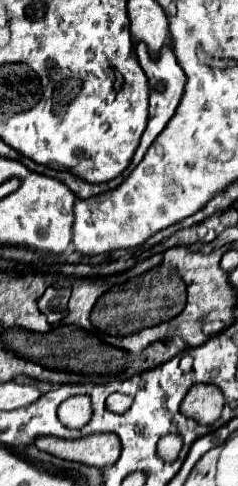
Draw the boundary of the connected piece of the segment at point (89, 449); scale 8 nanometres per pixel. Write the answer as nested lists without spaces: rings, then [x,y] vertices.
[[[109,433],[89,435],[83,439],[75,439],[75,441],[39,437],[35,441],[35,447],[45,453],[51,453],[59,459],[85,463],[85,465],[91,465],[97,469],[105,469],[105,467],[113,465],[115,459],[119,457],[119,451],[121,451],[119,441]]]

